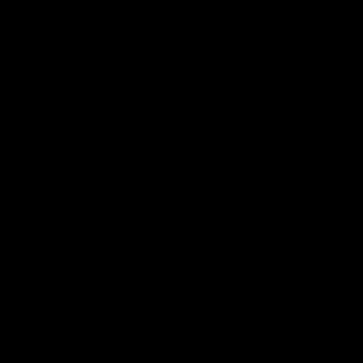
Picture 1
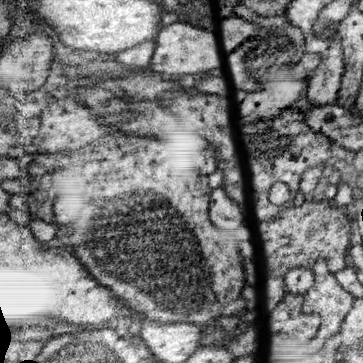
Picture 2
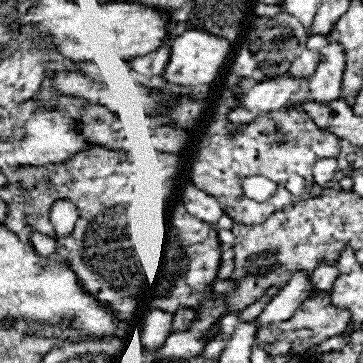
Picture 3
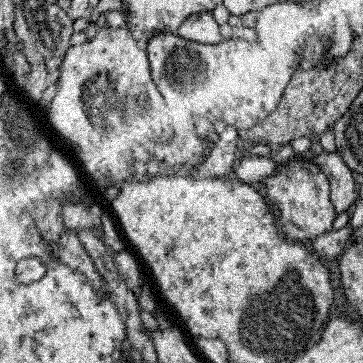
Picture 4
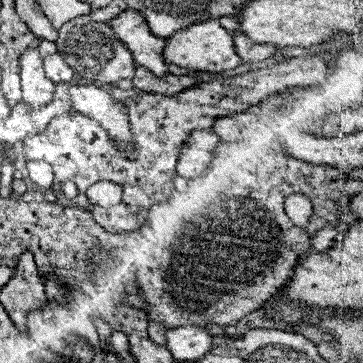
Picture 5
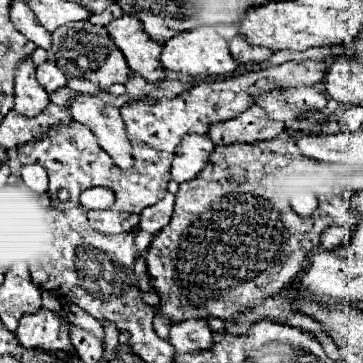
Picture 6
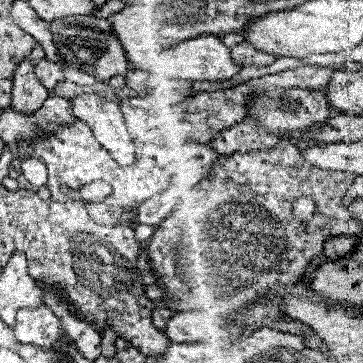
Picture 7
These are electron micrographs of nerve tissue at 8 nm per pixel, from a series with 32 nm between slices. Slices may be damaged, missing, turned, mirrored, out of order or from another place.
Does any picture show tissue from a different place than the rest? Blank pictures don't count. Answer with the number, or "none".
4

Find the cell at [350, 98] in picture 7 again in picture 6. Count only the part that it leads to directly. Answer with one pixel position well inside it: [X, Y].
[349, 83]

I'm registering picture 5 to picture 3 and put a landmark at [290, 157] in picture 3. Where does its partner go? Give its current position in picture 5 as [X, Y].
[71, 159]

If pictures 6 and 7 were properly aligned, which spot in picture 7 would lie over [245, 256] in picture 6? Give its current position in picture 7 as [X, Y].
[246, 263]

